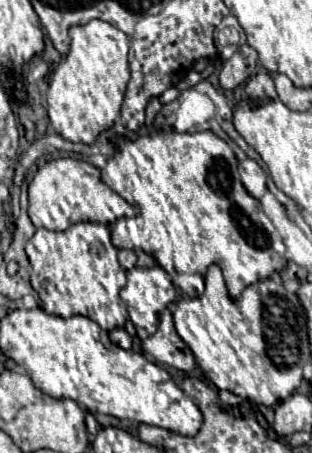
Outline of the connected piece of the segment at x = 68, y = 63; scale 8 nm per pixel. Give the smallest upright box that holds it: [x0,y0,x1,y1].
[47,19,129,143]

